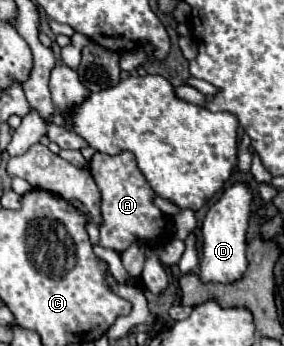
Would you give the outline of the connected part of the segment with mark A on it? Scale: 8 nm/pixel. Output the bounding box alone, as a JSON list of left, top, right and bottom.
[89,151,169,253]

